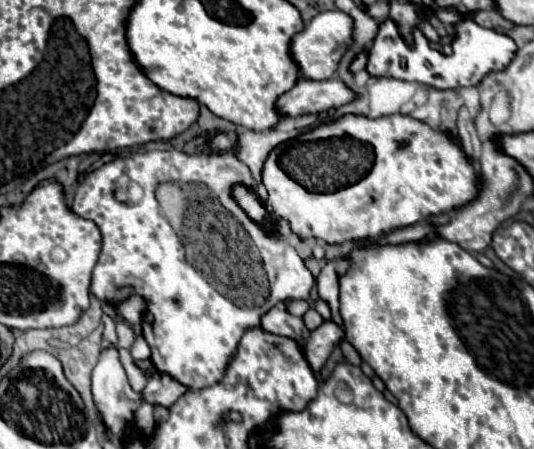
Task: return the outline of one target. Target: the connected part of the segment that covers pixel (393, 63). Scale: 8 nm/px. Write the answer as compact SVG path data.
M387 17L385 21L379 23L379 31L375 35L371 53L369 53L369 63L367 71L373 77L393 77L393 79L403 79L403 81L415 81L421 85L437 87L437 89L457 89L457 87L475 87L483 81L485 75L491 71L501 71L505 65L511 63L515 57L515 43L511 37L497 33L493 29L479 27L475 21L465 19L455 25L457 29L457 39L453 45L453 53L445 55L437 49L433 49L427 41L427 37L421 33L421 29L413 29L413 45L409 45L397 27L397 23Z

